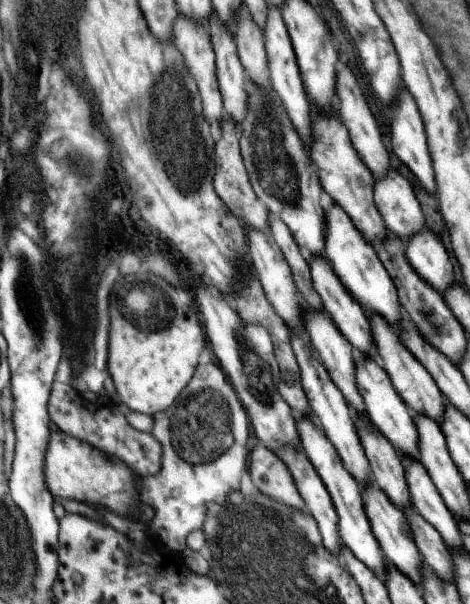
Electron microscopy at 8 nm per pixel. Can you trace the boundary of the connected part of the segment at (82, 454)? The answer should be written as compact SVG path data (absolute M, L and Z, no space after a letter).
M57 431L51 435L51 443L47 449L47 487L55 497L83 501L91 505L107 507L121 517L137 517L137 491L135 491L135 479L133 471L127 467L125 461L117 461L115 457L109 457L101 449L95 449L93 445L75 439L73 435L67 435L63 431Z

